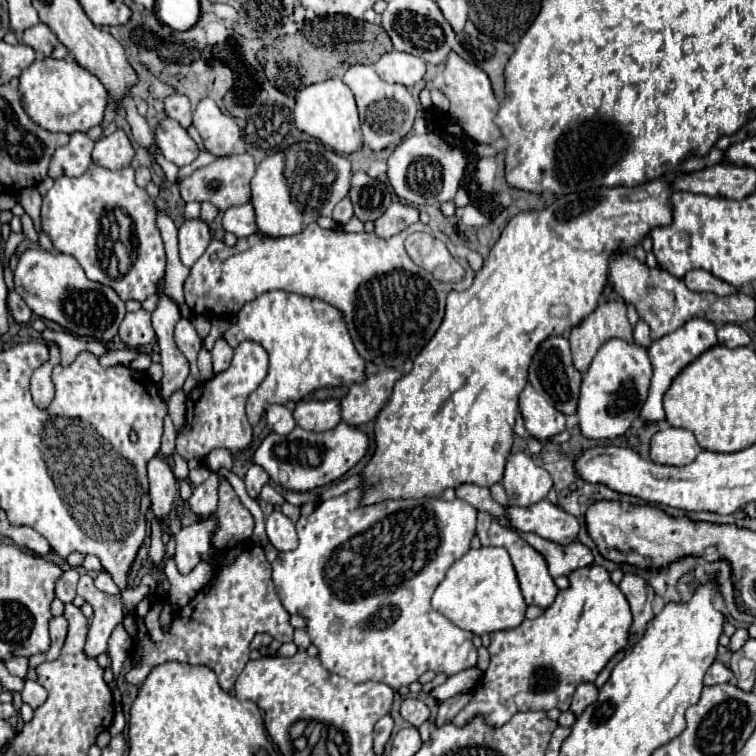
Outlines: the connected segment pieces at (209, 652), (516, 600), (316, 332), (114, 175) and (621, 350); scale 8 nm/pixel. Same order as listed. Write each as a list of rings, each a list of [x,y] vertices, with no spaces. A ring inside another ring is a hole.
[[[259,545],[243,551],[233,563],[219,567],[211,581],[203,587],[203,591],[199,591],[195,595],[195,599],[191,599],[191,603],[187,603],[185,607],[181,607],[179,611],[175,611],[173,621],[169,625],[169,631],[163,631],[159,625],[159,615],[165,607],[165,597],[161,595],[147,595],[135,611],[135,621],[137,621],[137,635],[133,637],[133,651],[131,651],[131,669],[125,675],[125,681],[141,687],[141,683],[147,679],[147,675],[153,671],[153,667],[169,663],[169,661],[177,661],[177,663],[187,663],[187,665],[205,665],[209,669],[215,671],[219,685],[223,691],[231,691],[235,685],[235,679],[241,675],[241,671],[245,669],[247,661],[249,661],[249,643],[253,641],[253,637],[257,633],[269,633],[273,639],[287,643],[293,639],[293,627],[289,623],[289,613],[281,603],[281,597],[277,593],[277,587],[271,579],[271,563],[267,561],[263,549]]]
[[[479,547],[469,549],[457,559],[445,579],[433,593],[433,609],[445,615],[457,627],[475,635],[493,633],[499,629],[513,629],[525,619],[527,603],[521,595],[515,569],[509,553],[503,547]]]
[[[269,291],[245,303],[237,323],[223,333],[223,339],[237,347],[241,341],[255,341],[269,353],[269,371],[263,383],[247,399],[247,419],[257,425],[269,405],[299,401],[319,387],[341,387],[365,379],[365,361],[355,351],[339,311],[319,299],[287,291]]]
[[[95,165],[81,177],[59,177],[43,197],[41,227],[57,251],[73,255],[91,281],[115,289],[123,301],[145,301],[155,293],[155,283],[165,275],[165,249],[159,229],[155,227],[155,203],[147,191],[135,183],[135,171],[131,167],[109,171]],[[103,227],[131,227],[131,241],[127,245],[127,249],[131,249],[125,261],[115,255],[121,243]]]
[[[621,339],[607,341],[595,355],[589,369],[583,373],[579,395],[579,427],[589,439],[615,439],[623,435],[639,417],[643,399],[647,399],[651,379],[651,361],[645,347]]]

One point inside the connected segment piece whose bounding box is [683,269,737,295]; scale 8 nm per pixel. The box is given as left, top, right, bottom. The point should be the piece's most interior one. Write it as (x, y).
(697, 280)

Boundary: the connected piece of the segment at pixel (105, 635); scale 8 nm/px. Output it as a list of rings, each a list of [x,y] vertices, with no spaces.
[[[83,573],[77,583],[77,595],[85,597],[87,603],[93,605],[93,621],[89,625],[89,635],[85,643],[85,651],[91,657],[97,657],[99,653],[107,651],[107,641],[111,637],[111,631],[121,625],[123,621],[123,605],[117,597],[107,595],[99,591],[93,585],[93,577],[89,573]]]

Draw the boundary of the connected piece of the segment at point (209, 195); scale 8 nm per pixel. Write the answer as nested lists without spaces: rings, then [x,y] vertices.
[[[249,153],[231,155],[231,157],[225,157],[225,159],[217,159],[207,167],[197,169],[185,181],[179,183],[179,189],[181,189],[181,197],[185,201],[199,201],[199,203],[209,201],[219,211],[225,211],[233,205],[243,205],[251,199],[251,179],[253,179],[253,175],[255,175],[255,163],[253,163],[253,157]]]

